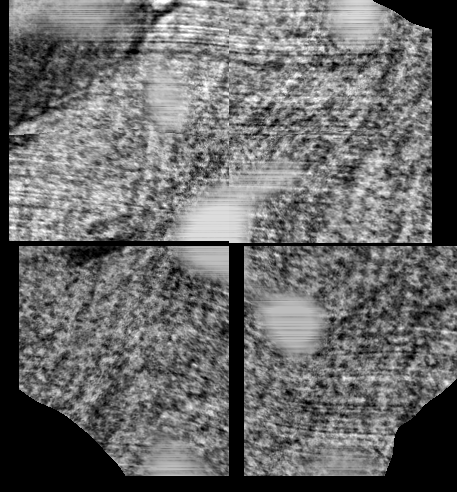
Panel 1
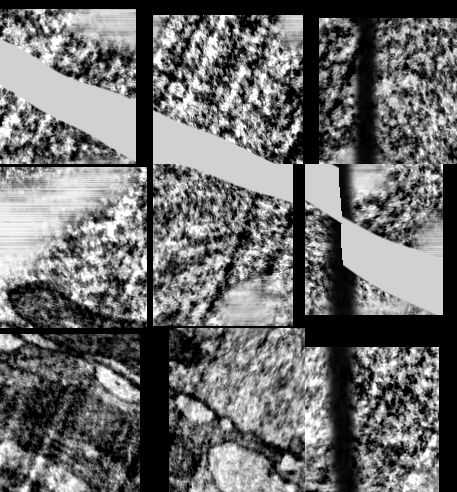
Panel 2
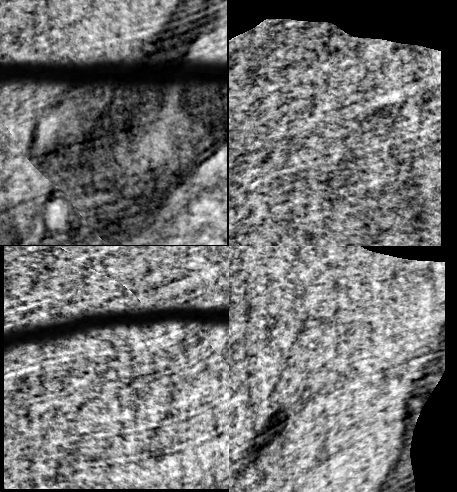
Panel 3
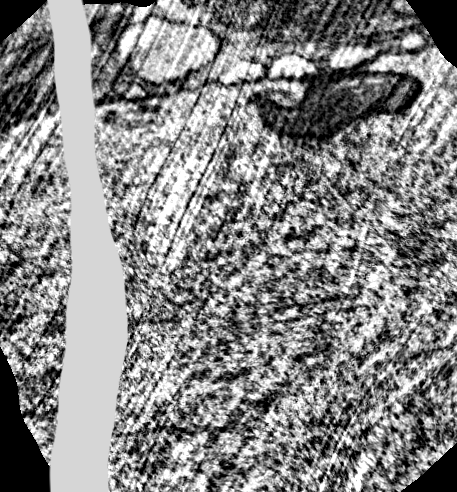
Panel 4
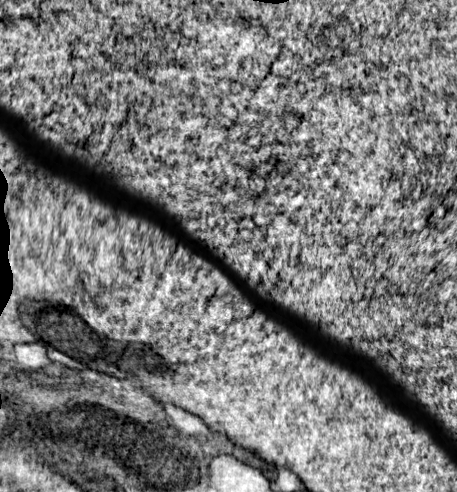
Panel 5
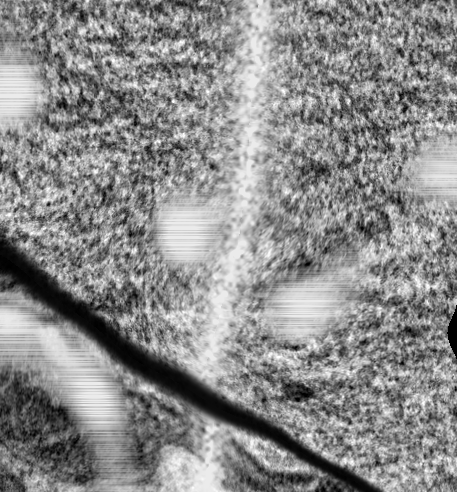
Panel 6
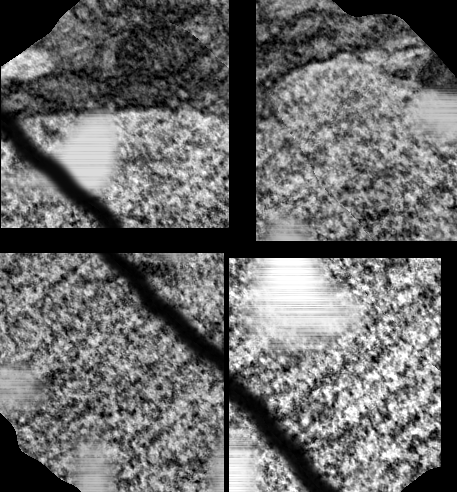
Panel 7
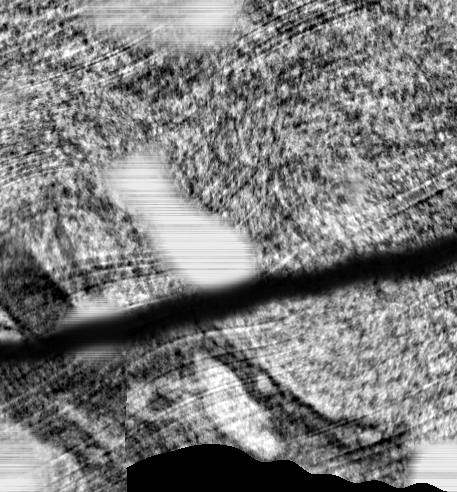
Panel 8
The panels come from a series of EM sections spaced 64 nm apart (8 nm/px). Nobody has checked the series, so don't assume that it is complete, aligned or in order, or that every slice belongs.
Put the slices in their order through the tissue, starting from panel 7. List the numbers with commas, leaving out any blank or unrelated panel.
7, 1, 3, 6, 8, 5, 2, 4

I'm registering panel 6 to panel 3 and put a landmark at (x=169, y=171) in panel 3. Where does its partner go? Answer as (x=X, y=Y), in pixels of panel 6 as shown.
(x=21, y=490)

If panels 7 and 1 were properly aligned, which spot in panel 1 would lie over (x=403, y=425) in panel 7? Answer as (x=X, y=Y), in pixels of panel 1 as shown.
(x=421, y=219)

